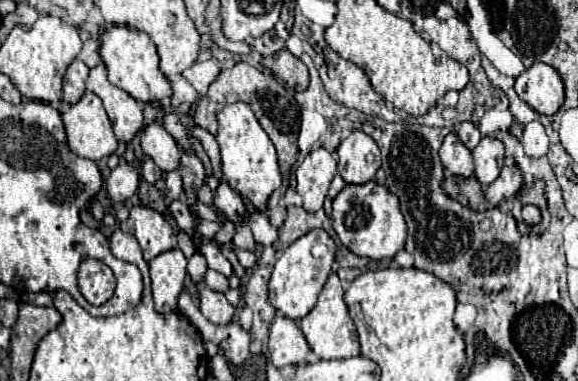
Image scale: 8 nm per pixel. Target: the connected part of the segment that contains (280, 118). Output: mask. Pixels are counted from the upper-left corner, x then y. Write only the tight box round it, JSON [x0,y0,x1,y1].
[195,63,301,181]

